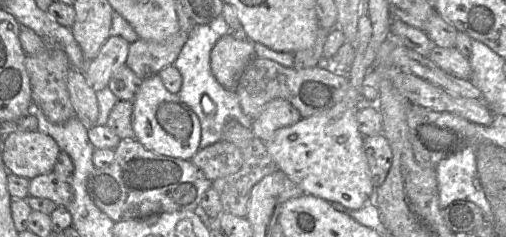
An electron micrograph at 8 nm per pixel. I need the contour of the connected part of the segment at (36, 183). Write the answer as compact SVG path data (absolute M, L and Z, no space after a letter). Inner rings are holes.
M52 171L30 179L29 195L52 200L58 207L67 207L72 200L70 183Z

